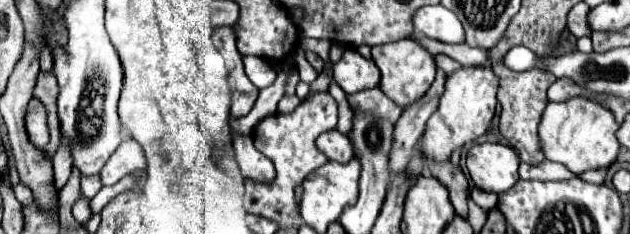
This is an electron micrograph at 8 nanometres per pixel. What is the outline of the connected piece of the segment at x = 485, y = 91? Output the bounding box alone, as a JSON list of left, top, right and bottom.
[421,67,499,161]

